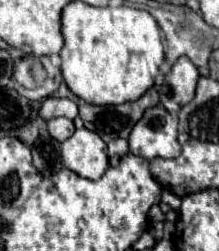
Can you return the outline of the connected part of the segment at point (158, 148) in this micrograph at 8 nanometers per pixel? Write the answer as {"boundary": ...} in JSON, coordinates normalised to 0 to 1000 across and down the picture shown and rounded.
{"boundary":[[[717,418],[662,442],[589,538],[589,602],[671,633],[817,625],[826,578],[808,562],[808,466],[753,426]]]}

